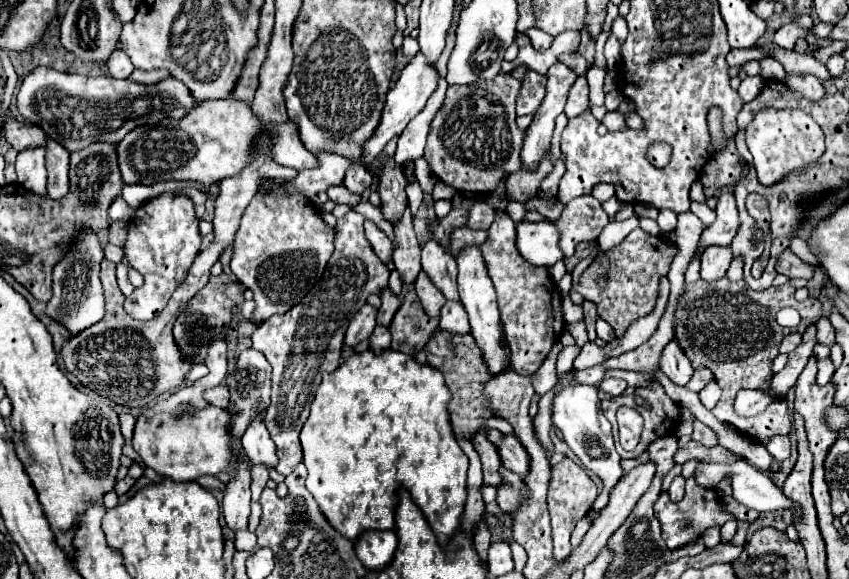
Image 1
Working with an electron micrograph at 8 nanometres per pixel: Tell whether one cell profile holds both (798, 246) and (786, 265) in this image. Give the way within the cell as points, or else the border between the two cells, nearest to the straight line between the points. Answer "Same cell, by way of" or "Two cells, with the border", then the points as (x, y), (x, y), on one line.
Two cells, with the border (788, 248), (799, 259), (815, 266)

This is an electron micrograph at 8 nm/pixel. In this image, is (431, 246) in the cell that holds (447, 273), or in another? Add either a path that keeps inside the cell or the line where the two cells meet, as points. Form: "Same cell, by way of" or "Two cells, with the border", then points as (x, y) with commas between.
Same cell, by way of (446, 274)

